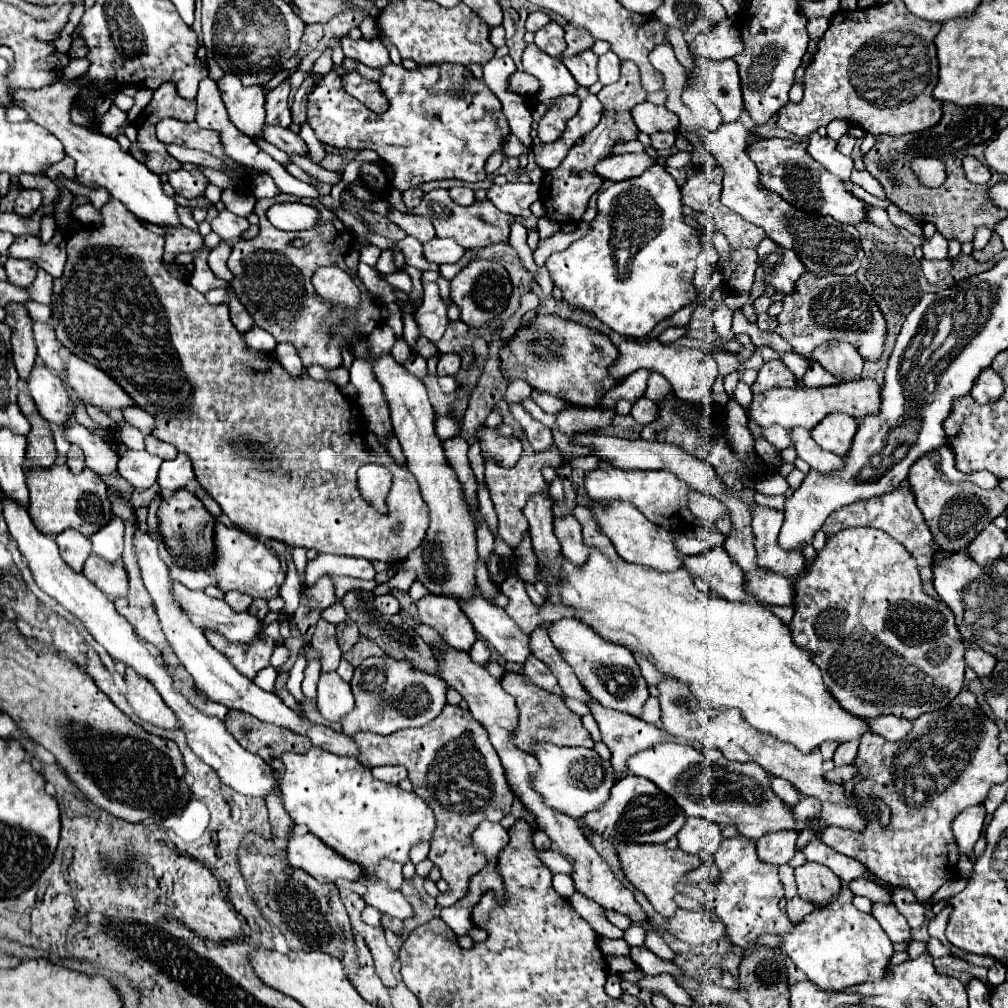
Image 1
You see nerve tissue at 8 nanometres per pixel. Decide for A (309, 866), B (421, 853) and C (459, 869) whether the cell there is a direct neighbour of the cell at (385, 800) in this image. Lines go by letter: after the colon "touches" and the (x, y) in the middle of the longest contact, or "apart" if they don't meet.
A: touches (339, 853)
B: touches (415, 845)
C: touches (431, 810)

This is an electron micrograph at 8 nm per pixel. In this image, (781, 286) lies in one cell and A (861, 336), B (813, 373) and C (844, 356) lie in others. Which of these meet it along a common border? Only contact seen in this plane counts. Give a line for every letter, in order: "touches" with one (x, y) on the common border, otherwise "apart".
A: touches (795, 283)
B: apart
C: apart

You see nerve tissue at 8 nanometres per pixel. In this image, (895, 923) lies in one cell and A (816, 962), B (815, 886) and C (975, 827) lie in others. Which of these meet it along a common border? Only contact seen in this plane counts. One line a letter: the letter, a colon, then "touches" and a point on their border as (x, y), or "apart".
A: touches (881, 928)
B: apart
C: apart

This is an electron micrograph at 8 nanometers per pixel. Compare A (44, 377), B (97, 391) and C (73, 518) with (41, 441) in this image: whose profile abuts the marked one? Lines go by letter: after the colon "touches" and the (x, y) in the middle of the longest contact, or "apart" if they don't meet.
A: touches (39, 411)
B: apart
C: touches (40, 468)

